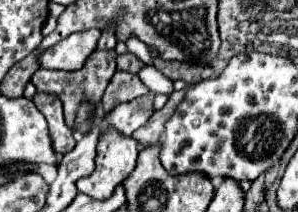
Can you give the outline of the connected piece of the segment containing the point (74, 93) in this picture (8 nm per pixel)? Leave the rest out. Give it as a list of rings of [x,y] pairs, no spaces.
[[[95,51],[87,59],[87,63],[85,63],[83,69],[79,69],[79,71],[49,71],[49,69],[37,69],[35,75],[31,77],[31,83],[37,87],[37,91],[47,91],[47,83],[49,81],[57,81],[61,85],[59,99],[63,101],[63,109],[65,109],[65,123],[69,125],[69,129],[73,133],[79,131],[79,135],[85,135],[89,129],[75,129],[75,125],[71,125],[71,121],[75,119],[75,109],[79,109],[79,101],[91,101],[93,105],[97,105],[101,101],[107,83],[115,75],[115,59],[117,59],[117,53],[115,51]]]

